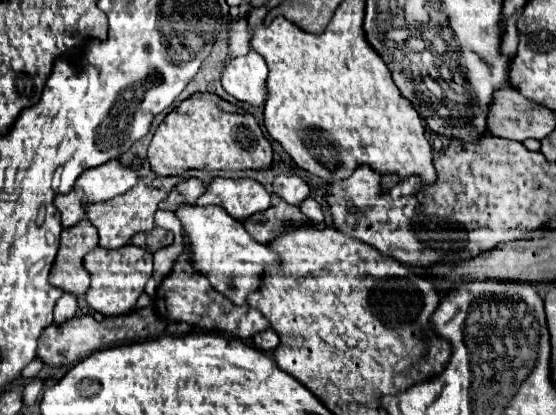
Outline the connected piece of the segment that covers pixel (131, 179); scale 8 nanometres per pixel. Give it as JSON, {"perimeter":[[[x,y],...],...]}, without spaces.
{"perimeter":[[[110,160],[110,162],[104,164],[104,166],[98,166],[98,168],[92,168],[92,170],[82,172],[82,176],[76,180],[72,192],[70,192],[70,194],[64,194],[64,196],[60,194],[60,196],[56,196],[56,200],[54,200],[56,208],[58,208],[60,214],[62,214],[62,226],[64,226],[64,228],[70,228],[70,226],[78,224],[78,222],[84,218],[86,206],[88,206],[90,202],[110,200],[110,198],[114,198],[114,196],[118,196],[118,194],[128,192],[128,190],[130,190],[132,186],[136,186],[136,184],[138,184],[138,174],[136,174],[132,168],[124,166],[120,160]]]}

